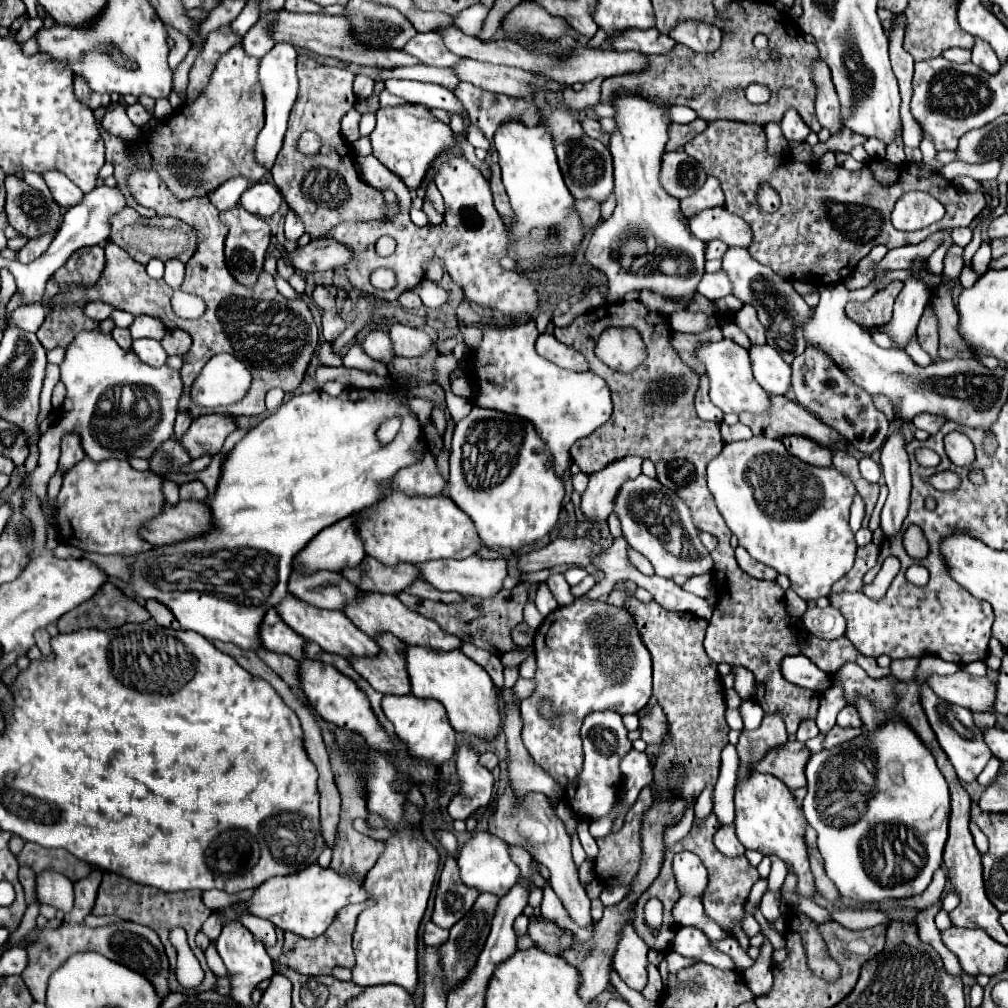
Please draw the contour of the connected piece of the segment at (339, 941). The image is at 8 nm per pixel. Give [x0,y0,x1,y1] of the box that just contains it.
[281,905,359,975]

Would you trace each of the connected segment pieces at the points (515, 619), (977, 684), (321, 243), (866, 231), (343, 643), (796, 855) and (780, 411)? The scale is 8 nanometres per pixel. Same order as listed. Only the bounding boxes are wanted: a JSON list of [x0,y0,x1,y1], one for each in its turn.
[[397,583,537,655],[925,671,995,711],[287,239,353,273],[683,121,987,287],[275,593,377,657],[735,771,815,897],[739,397,839,445]]

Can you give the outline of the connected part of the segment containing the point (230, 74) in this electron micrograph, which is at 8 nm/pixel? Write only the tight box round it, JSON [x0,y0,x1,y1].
[99,45,269,217]

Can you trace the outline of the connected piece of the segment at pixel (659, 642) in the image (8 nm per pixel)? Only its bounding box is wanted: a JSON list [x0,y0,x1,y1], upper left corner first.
[623,581,729,807]

